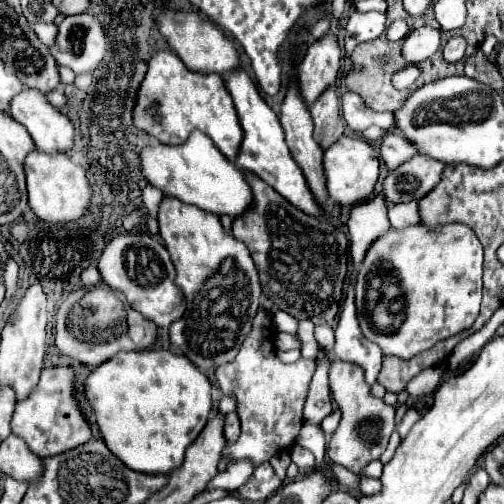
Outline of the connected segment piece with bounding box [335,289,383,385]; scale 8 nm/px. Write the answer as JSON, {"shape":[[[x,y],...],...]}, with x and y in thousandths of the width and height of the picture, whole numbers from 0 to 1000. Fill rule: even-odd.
{"shape":[[[700,573],[688,581],[677,621],[669,633],[665,649],[665,708],[673,712],[696,712],[708,724],[724,732],[724,752],[732,764],[748,756],[748,744],[756,736],[756,716],[760,716],[760,696],[744,685],[732,681],[712,653],[708,625],[704,625],[704,601],[700,601]]]}

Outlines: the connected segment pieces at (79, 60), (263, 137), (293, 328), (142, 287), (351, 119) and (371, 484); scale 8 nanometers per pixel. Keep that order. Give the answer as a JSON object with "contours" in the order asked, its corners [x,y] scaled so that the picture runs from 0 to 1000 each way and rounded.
{"contours":[[[[157,26],[129,34],[117,50],[113,85],[101,109],[117,129],[137,133],[149,149],[188,141],[208,113],[208,62],[196,34],[185,26]]],[[[474,137],[474,141],[462,141],[446,153],[446,165],[450,165],[450,177],[462,192],[462,204],[466,204],[466,216],[470,216],[470,228],[474,228],[474,240],[478,240],[478,252],[482,252],[482,284],[478,284],[478,300],[466,315],[466,327],[478,335],[478,339],[494,339],[502,347],[510,347],[514,355],[522,355],[534,371],[542,371],[558,391],[565,391],[577,407],[585,407],[593,419],[609,423],[609,427],[621,427],[621,431],[633,431],[633,427],[649,427],[645,415],[625,399],[605,351],[601,351],[601,339],[597,331],[581,319],[569,288],[565,288],[565,272],[562,272],[562,256],[558,256],[558,244],[550,236],[550,228],[542,224],[542,216],[522,200],[522,192],[514,188],[506,165],[498,161],[498,153]]],[[[552,615],[542,623],[540,637],[550,659],[567,659],[583,665],[589,657],[591,635],[565,621],[565,617]]],[[[280,462],[232,466],[204,494],[204,506],[196,514],[196,538],[204,558],[220,573],[240,577],[256,597],[256,605],[268,617],[284,621],[312,649],[335,649],[367,621],[367,585],[343,562],[347,530],[335,514],[327,486],[315,482],[315,474],[304,466],[280,466]]],[[[696,181],[681,188],[677,204],[681,204],[677,220],[681,220],[688,250],[696,252],[700,260],[708,260],[708,264],[736,252],[736,248],[748,248],[756,256],[776,256],[780,252],[780,224],[732,220],[724,212],[724,204],[716,204],[716,192],[696,185]]],[[[716,946],[712,950],[712,970],[716,970],[720,982],[744,982],[748,974],[756,974],[756,954],[736,950],[736,946]]]]}

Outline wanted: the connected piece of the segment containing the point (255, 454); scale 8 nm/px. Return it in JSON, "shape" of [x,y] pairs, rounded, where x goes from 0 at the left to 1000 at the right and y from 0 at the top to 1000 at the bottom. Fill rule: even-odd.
{"shape":[[[522,613],[502,633],[502,653],[486,669],[470,708],[458,720],[431,728],[427,744],[442,780],[470,788],[470,819],[478,831],[478,863],[466,879],[446,887],[446,903],[458,911],[494,907],[506,923],[534,915],[542,903],[577,891],[597,839],[601,800],[613,776],[617,748],[629,728],[629,712],[593,712],[585,720],[562,720],[542,704],[538,625]]]}

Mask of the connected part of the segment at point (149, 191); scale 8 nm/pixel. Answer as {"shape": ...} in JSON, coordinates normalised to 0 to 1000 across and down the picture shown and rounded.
{"shape":[[[292,367],[288,375],[284,375],[284,407],[288,407],[288,415],[300,423],[300,427],[312,427],[312,407],[319,403],[319,379],[312,375],[312,371],[304,371],[304,367]]]}

